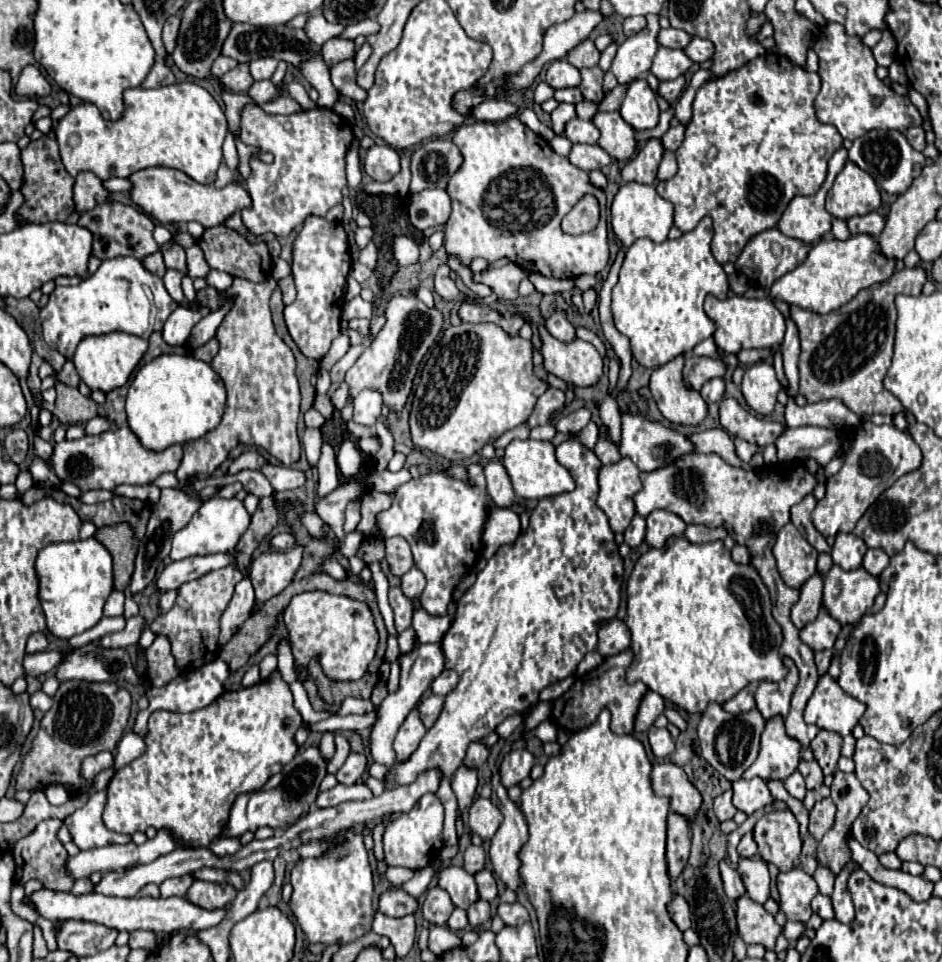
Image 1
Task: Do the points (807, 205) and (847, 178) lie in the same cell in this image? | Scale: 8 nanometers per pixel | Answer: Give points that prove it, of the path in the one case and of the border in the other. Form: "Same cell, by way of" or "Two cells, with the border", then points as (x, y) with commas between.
Two cells, with the border (833, 217), (826, 210), (825, 199), (831, 185), (834, 183), (834, 178), (844, 168), (844, 164), (848, 159)

